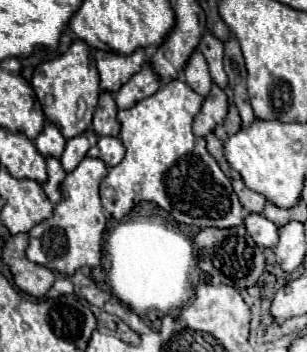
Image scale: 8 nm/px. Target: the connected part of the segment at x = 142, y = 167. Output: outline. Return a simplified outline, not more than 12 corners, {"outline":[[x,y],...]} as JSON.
{"outline":[[183,80],[117,114],[127,154],[101,182],[113,218],[153,202],[233,228],[247,212],[191,132]]}

